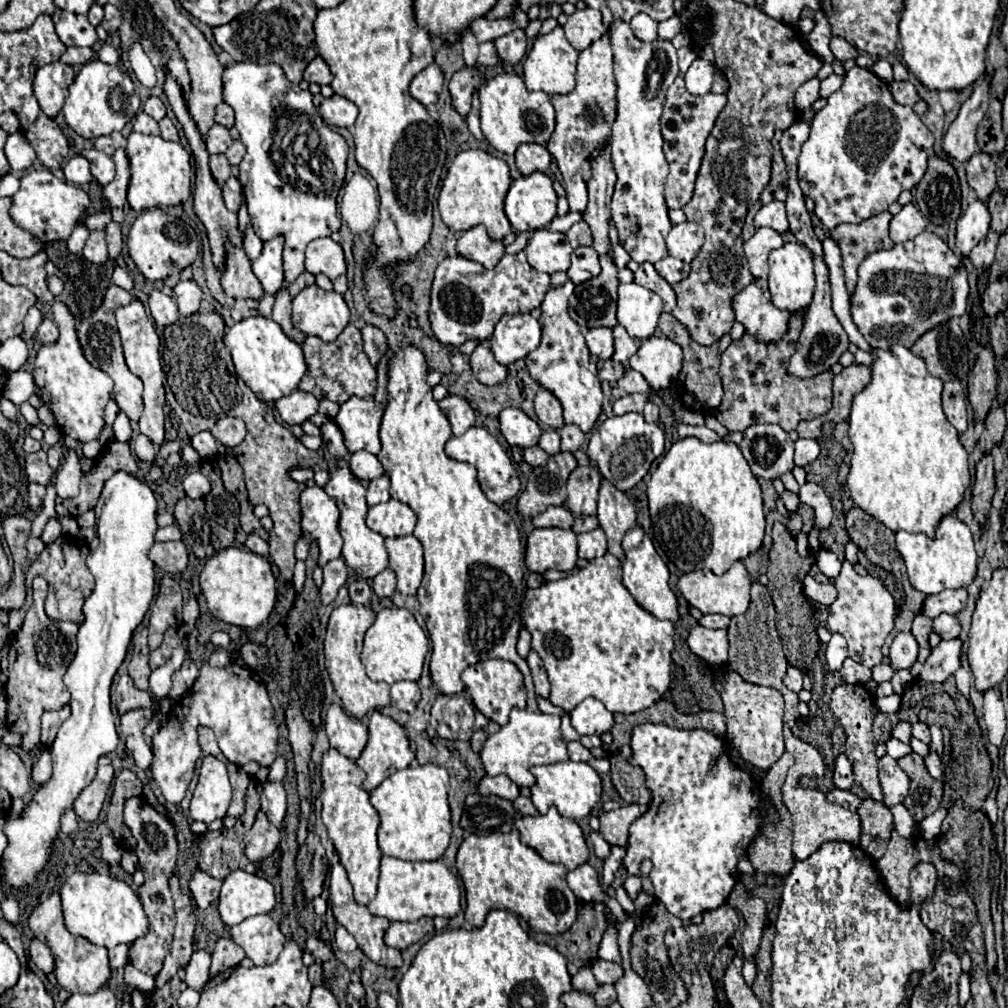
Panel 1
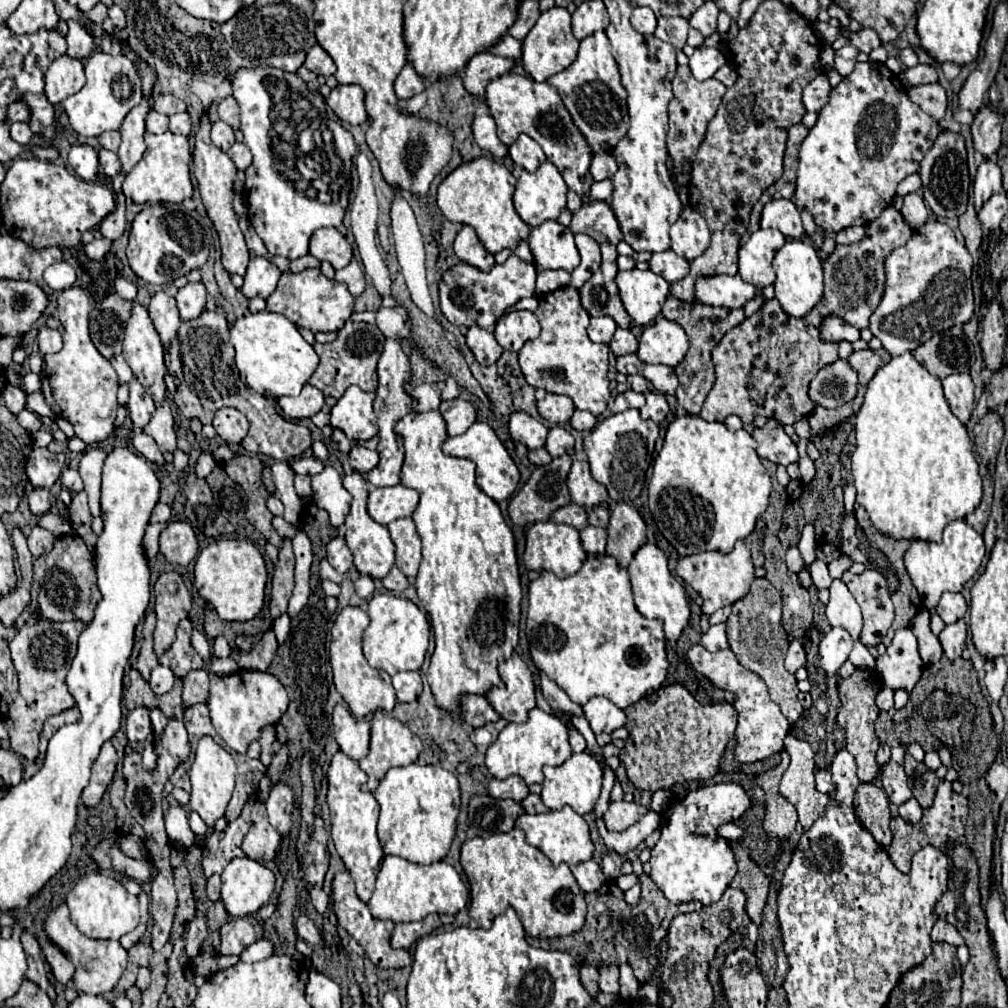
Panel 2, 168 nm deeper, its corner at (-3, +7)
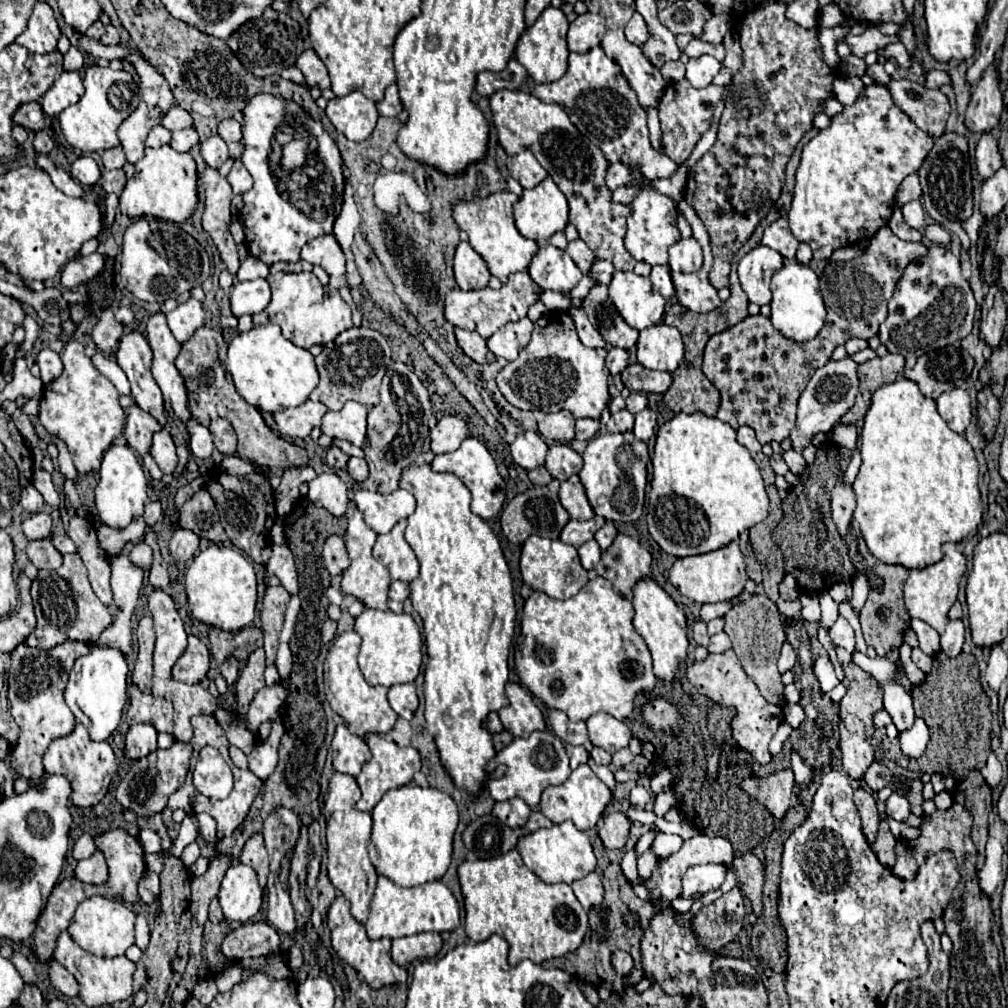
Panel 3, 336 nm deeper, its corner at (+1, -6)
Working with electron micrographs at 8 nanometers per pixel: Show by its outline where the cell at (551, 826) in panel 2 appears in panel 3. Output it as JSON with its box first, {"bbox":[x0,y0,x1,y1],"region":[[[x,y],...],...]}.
{"bbox":[517,821,597,883],"region":[[[563,821],[549,829],[539,829],[535,833],[523,835],[517,843],[517,851],[521,853],[523,863],[545,883],[573,883],[589,875],[597,863],[589,837],[579,831],[571,821]]]}

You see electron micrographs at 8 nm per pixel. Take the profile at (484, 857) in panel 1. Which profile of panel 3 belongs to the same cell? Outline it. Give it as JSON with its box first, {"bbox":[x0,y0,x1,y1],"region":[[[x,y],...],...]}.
{"bbox":[459,849,587,965],"region":[[[517,849],[493,857],[493,859],[473,859],[473,861],[463,861],[459,865],[459,883],[465,899],[465,933],[473,941],[485,941],[493,933],[501,935],[507,939],[511,947],[511,957],[509,963],[517,965],[523,959],[529,959],[533,963],[541,963],[553,957],[561,957],[569,951],[575,951],[587,933],[587,913],[577,901],[573,889],[567,883],[543,883],[533,871],[529,871],[519,855]]]}

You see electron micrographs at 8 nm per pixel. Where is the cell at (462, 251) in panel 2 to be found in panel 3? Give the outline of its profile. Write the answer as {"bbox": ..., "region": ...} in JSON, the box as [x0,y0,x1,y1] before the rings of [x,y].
{"bbox":[453,241,491,291],"region":[[[461,241],[461,243],[457,245],[453,267],[455,267],[457,285],[459,285],[463,291],[487,287],[491,273],[487,271],[483,259],[475,253],[475,249],[473,249],[467,241]]]}

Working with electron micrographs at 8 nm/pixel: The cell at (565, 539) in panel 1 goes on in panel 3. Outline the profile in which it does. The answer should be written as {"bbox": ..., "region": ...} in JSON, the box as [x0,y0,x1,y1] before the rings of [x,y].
{"bbox":[521,535,589,599],"region":[[[531,535],[523,543],[521,575],[523,575],[525,585],[547,593],[553,599],[567,599],[567,597],[575,595],[589,581],[587,571],[583,569],[575,547],[571,547],[559,539],[545,539],[539,535]]]}

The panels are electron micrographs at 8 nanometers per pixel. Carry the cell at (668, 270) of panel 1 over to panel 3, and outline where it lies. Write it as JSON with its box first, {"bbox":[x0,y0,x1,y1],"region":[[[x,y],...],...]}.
{"bbox":[649,265,675,299],"region":[[[655,265],[649,279],[651,279],[655,291],[659,291],[665,299],[675,295],[675,285],[671,281],[671,271],[669,271],[667,265]]]}

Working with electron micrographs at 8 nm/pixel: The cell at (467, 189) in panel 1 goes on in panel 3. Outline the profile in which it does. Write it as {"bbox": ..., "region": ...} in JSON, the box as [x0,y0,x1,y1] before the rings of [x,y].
{"bbox":[451,191,537,283],"region":[[[499,191],[491,193],[487,197],[475,197],[475,199],[459,199],[451,205],[453,221],[461,231],[467,233],[471,247],[481,255],[481,259],[487,263],[487,269],[491,275],[501,279],[501,283],[507,281],[507,277],[515,271],[527,271],[531,257],[537,251],[537,243],[523,237],[513,221],[513,203],[517,201],[517,195],[511,191]]]}

